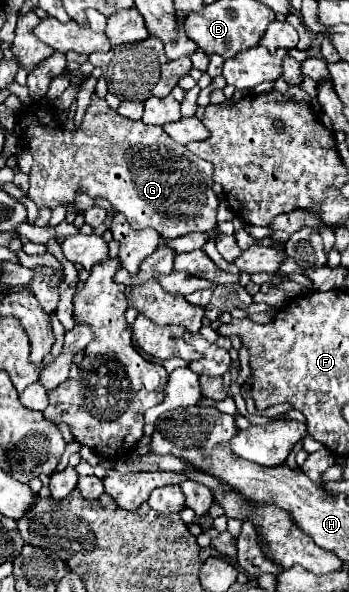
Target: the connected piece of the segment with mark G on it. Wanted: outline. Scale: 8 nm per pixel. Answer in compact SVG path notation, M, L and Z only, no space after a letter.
M92 94L92 102L86 110L84 122L76 132L64 130L58 122L52 122L50 106L34 100L20 112L18 120L18 136L26 150L32 152L34 164L30 172L30 190L28 198L38 208L70 206L76 198L76 192L82 190L90 198L106 198L112 208L126 216L134 230L154 228L162 238L178 238L190 232L212 232L216 228L216 208L218 198L212 190L212 166L200 156L192 154L186 146L168 138L168 134L160 126L148 126L142 120L130 122L116 114L106 100Z

